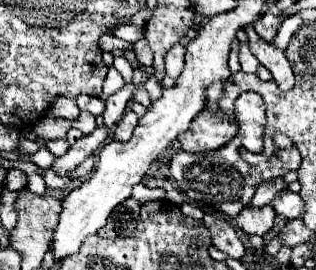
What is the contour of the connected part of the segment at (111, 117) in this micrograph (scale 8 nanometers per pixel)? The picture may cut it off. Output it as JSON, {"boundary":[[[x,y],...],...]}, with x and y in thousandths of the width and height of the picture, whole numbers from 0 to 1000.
{"boundary":[[[411,300],[411,307],[399,307],[373,344],[361,344],[361,352],[335,374],[335,411],[329,411],[329,426],[323,426],[329,463],[354,470],[354,463],[367,463],[367,456],[386,441],[392,404],[399,404],[405,374],[411,374],[418,352],[424,352],[424,330],[430,330],[430,315]]]}

